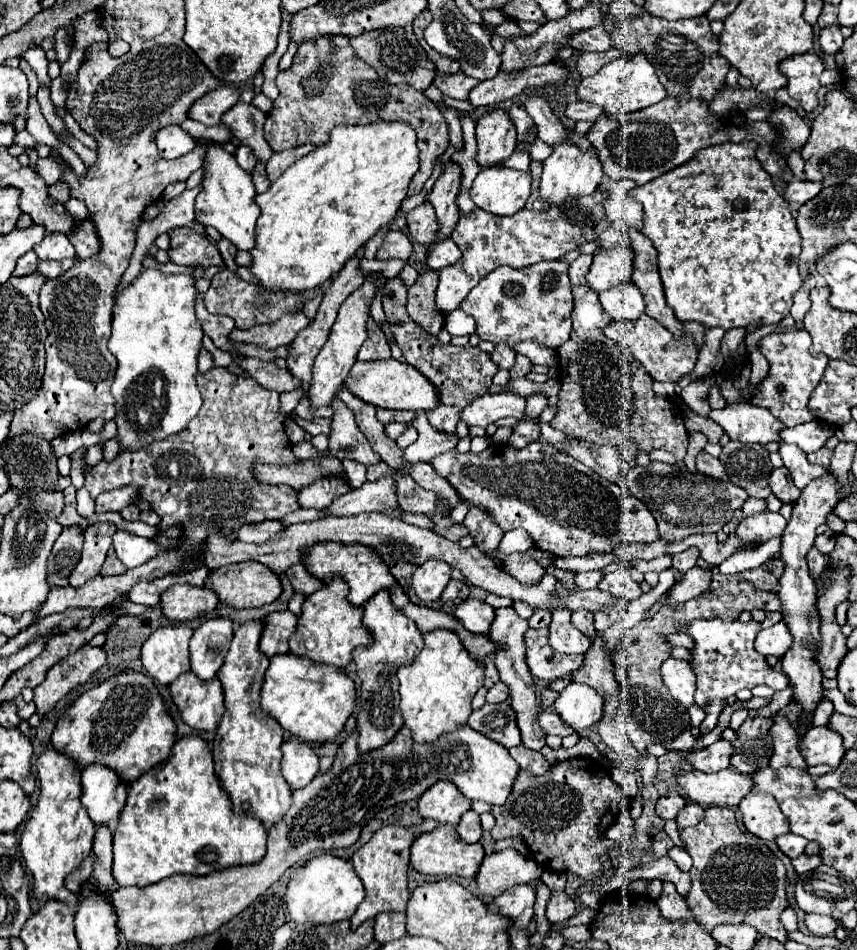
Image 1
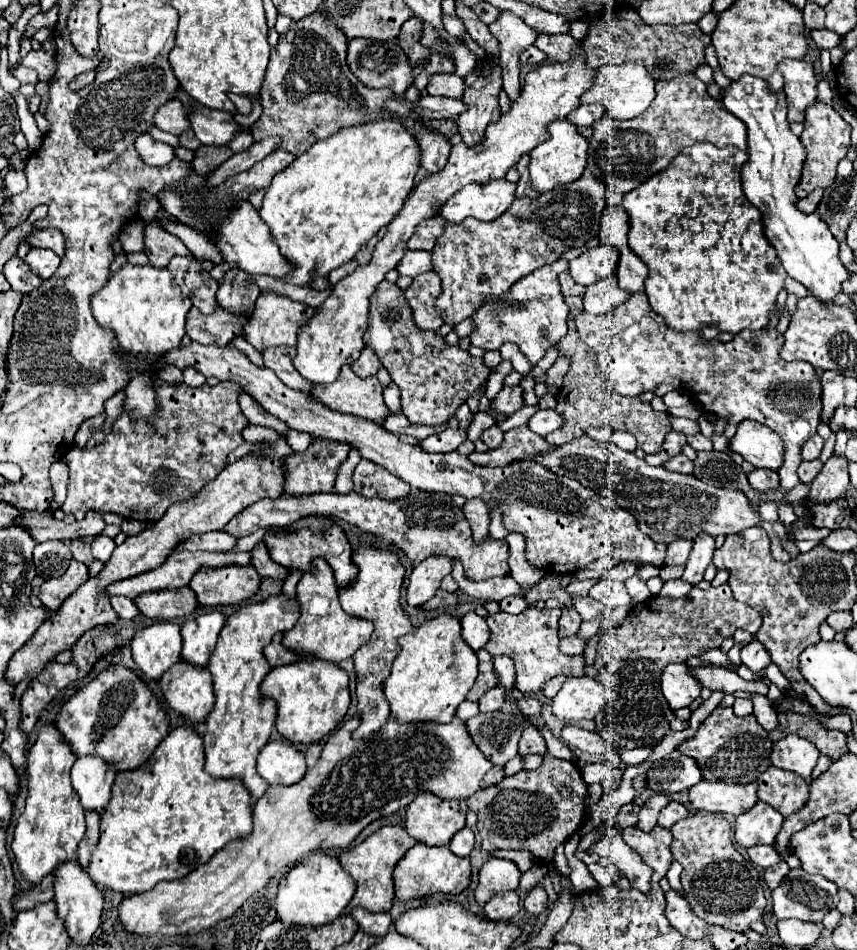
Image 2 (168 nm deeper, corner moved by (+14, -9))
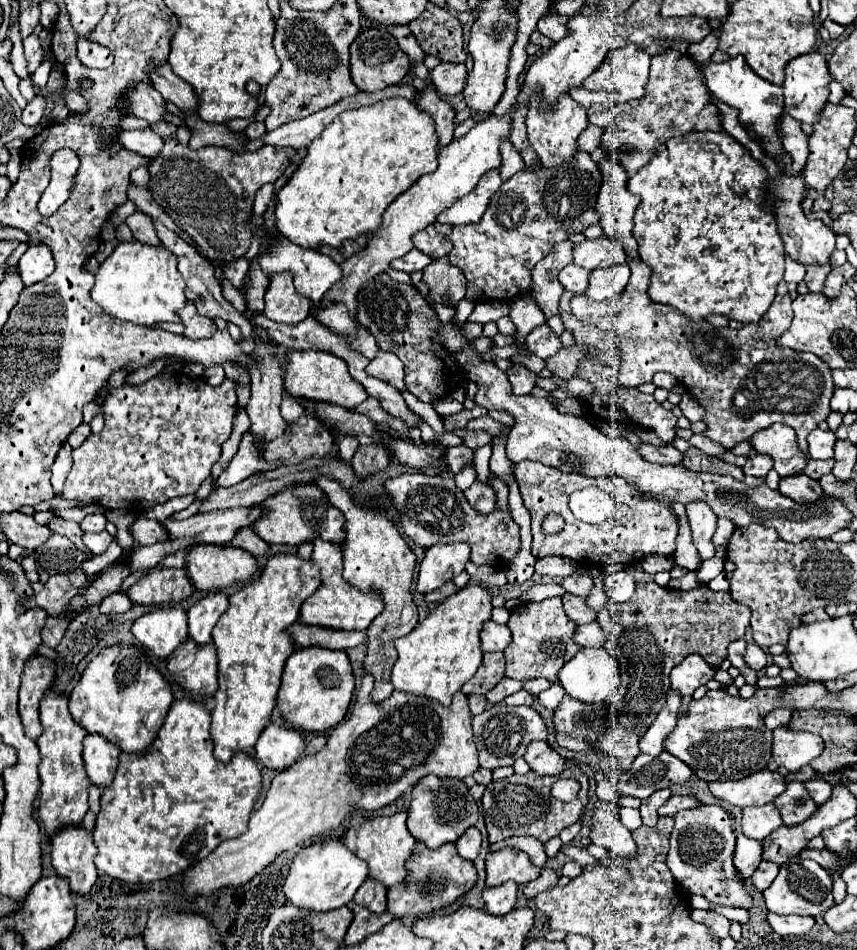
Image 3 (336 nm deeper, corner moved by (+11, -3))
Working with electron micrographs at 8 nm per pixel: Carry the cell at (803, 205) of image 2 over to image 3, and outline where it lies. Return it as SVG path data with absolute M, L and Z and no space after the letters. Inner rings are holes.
M829 186L829 188L825 190L825 196L815 198L811 210L813 210L813 212L817 212L817 210L827 210L827 212L829 212L829 208L831 208L831 200L833 200L833 188Z

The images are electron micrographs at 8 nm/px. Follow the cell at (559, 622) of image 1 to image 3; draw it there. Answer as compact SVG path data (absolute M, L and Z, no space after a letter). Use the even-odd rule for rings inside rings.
M597 622L581 624L581 626L577 626L575 642L583 648L599 648L605 644L605 634Z

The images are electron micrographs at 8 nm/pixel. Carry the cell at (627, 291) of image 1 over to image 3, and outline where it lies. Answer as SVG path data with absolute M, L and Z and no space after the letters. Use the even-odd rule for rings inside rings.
M627 264L593 270L587 294L593 300L609 300L613 296L619 296L623 292L623 288L627 286L629 276L631 276L631 270Z

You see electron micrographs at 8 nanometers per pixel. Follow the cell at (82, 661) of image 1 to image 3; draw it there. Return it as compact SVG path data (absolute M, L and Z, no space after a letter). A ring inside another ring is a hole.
M31 656L25 662L25 670L21 676L19 688L19 716L23 720L25 734L31 740L41 736L41 722L39 722L39 702L43 694L51 688L55 678L55 662L43 656Z

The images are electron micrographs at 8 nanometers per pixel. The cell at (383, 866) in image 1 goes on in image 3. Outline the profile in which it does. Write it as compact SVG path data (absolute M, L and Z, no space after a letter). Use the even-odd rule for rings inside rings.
M355 812L351 816L347 832L343 834L345 846L369 864L369 876L379 880L387 888L405 880L407 876L405 864L413 854L415 838L409 834L405 820L407 820L407 812L397 812L393 816L373 816L373 818L361 816L361 812Z

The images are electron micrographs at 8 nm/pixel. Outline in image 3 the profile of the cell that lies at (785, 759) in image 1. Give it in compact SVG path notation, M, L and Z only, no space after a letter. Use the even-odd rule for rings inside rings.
M789 782L783 796L777 796L773 802L781 812L785 826L801 824L815 812L815 804L801 782Z

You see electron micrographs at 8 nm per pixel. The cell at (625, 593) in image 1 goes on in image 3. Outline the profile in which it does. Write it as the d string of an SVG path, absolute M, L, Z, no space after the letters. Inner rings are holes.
M621 570L603 580L603 590L611 602L627 602L635 594L635 578Z

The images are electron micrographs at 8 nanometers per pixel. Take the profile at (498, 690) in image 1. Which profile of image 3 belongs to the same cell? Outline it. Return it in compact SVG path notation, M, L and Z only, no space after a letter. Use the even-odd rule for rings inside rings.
M503 678L493 690L487 692L487 702L489 702L489 704L499 704L499 702L503 702L507 696L519 692L521 686L523 686L523 684L517 682L517 680L513 680L513 678Z

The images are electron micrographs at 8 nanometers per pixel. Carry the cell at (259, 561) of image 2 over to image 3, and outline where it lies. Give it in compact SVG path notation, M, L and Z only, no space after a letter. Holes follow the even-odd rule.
M241 528L241 532L237 532L237 536L233 536L231 546L243 548L243 550L251 552L253 556L267 554L267 550L269 550L267 542L265 542L265 540L261 540L261 538L253 532L253 528Z

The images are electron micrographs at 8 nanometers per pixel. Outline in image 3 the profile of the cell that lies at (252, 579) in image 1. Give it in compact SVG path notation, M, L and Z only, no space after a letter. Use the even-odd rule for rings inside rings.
M197 544L185 556L185 570L197 590L221 590L249 580L257 572L257 562L241 548Z

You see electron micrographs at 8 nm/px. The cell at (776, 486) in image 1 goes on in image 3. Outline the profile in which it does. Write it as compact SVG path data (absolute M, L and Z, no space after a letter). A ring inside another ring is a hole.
M751 452L745 466L743 466L743 472L749 476L755 476L755 478L765 478L771 468L773 468L773 460L769 460L769 456L759 454L759 452Z

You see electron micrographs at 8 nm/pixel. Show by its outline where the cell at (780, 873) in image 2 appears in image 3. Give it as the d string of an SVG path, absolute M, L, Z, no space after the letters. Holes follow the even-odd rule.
M761 862L759 868L757 868L757 870L753 872L753 876L751 876L751 882L753 882L753 886L755 886L759 892L763 892L763 890L769 888L769 884L775 880L777 872L779 872L779 866L777 866L777 864L773 864L773 862Z

